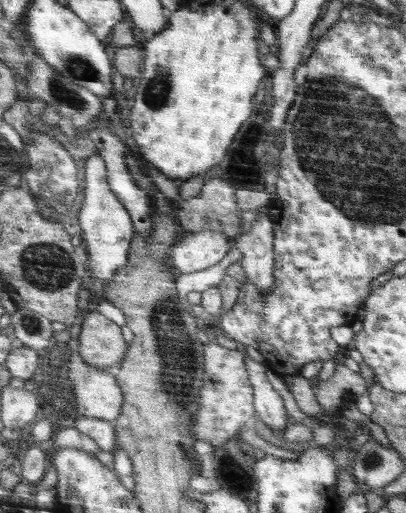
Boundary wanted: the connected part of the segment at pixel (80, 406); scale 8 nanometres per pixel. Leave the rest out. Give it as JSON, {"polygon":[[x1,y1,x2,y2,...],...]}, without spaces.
{"polygon":[[72,348,68,358,69,376,67,376,67,380,71,383,71,392,75,396,75,404,77,405,74,409,75,415,98,418,113,424,121,414,124,402,124,397,114,378,115,371,101,370,100,368,89,366,80,357,76,348]]}

